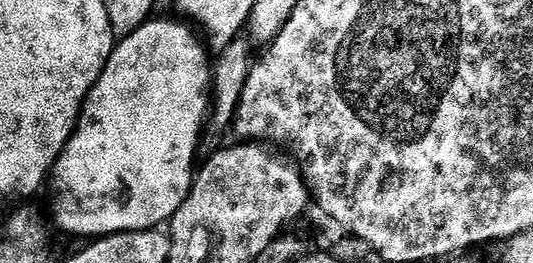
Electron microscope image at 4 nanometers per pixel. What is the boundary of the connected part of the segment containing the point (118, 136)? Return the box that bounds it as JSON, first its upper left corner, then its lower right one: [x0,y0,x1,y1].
[51,18,213,240]

